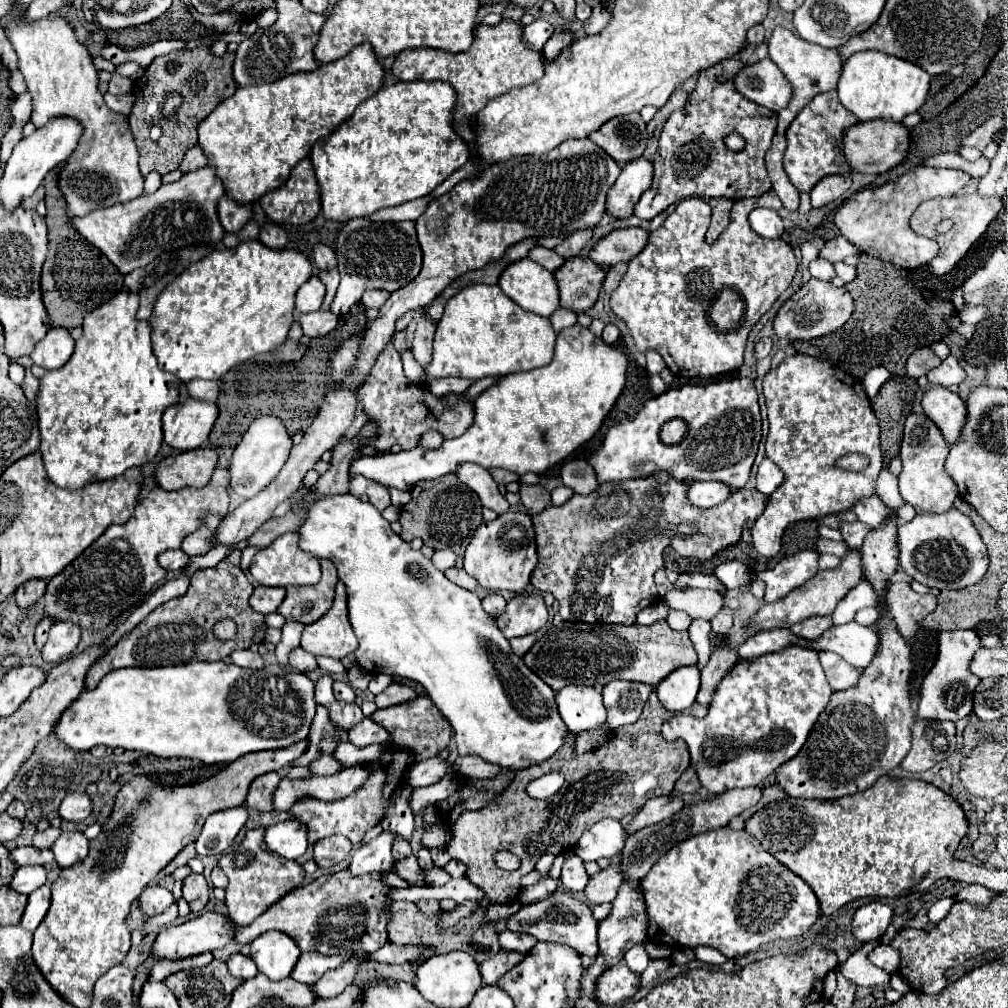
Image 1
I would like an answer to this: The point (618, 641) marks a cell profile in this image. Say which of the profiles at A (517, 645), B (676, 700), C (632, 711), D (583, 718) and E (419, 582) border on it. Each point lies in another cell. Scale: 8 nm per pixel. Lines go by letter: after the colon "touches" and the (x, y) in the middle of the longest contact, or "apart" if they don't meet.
A: touches (531, 646)
B: touches (673, 671)
C: touches (630, 680)
D: touches (575, 683)
E: touches (537, 675)

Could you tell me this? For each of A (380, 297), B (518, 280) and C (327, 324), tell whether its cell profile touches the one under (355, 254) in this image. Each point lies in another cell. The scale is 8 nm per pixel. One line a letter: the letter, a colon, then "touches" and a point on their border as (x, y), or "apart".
A: touches (373, 288)
B: apart
C: touches (333, 313)

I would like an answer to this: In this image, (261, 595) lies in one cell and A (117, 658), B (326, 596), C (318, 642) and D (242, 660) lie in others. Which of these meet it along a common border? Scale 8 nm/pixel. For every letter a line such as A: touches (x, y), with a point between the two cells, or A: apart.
A: touches (251, 605)
B: touches (283, 599)
C: apart
D: apart

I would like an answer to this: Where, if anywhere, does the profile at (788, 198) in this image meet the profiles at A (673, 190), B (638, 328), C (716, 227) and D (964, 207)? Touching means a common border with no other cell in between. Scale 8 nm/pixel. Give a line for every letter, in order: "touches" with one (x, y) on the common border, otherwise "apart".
A: touches (767, 163)
B: touches (776, 194)
C: apart
D: apart

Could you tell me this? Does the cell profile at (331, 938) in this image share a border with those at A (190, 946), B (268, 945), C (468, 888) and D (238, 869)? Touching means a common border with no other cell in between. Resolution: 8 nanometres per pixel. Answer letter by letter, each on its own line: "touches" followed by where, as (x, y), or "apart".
A: touches (231, 929)
B: touches (283, 933)
C: touches (388, 896)
D: touches (265, 910)

